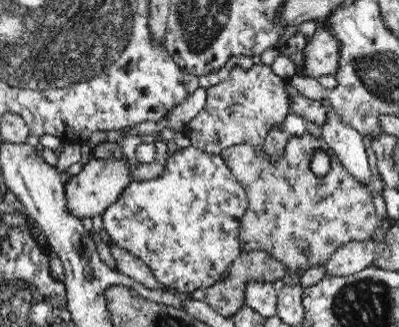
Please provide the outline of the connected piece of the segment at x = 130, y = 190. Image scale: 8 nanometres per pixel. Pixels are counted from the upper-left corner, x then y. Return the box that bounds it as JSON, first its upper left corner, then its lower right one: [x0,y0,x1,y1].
[102,145,248,293]

